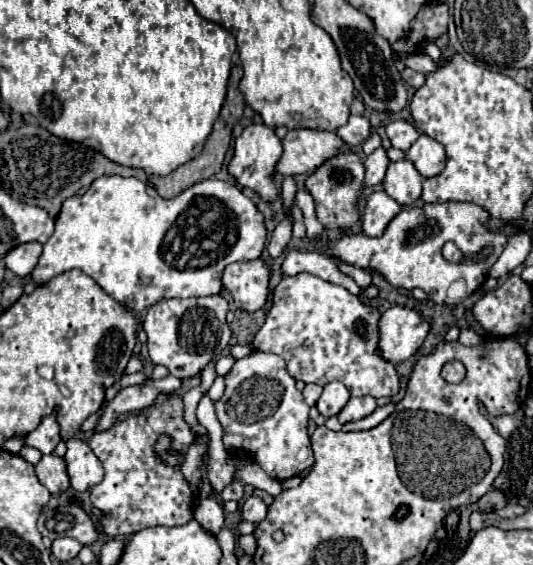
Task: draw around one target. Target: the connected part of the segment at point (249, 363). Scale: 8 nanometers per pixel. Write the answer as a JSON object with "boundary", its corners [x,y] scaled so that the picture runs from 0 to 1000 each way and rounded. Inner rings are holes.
{"boundary":[[[477,619],[443,637],[420,673],[424,690],[420,704],[405,712],[405,736],[417,750],[420,789],[428,796],[454,793],[499,832],[507,846],[522,853],[559,842],[589,825],[578,768],[582,719],[570,712],[567,694],[555,690],[555,673],[540,662],[533,634]],[[447,712],[450,740],[443,726]]]}

